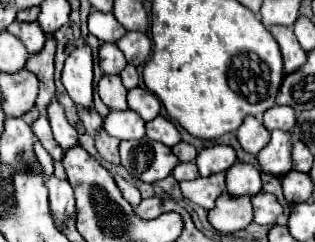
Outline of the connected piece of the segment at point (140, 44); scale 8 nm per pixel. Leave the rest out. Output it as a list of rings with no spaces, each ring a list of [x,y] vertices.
[[[126,32],[118,42],[116,46],[124,52],[126,60],[134,66],[140,66],[148,56],[150,56],[150,50],[152,50],[152,40],[144,34],[144,32]]]

